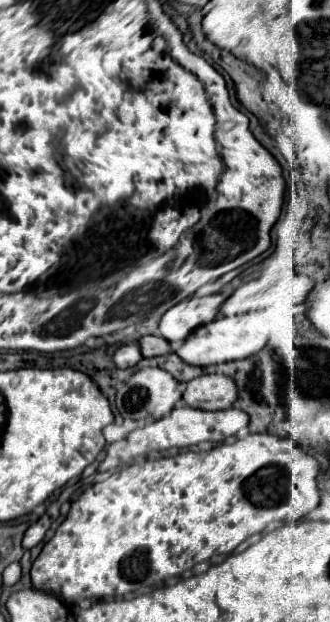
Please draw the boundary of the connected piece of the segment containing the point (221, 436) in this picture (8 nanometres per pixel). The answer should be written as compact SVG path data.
M185 405L175 407L167 417L161 417L159 421L147 423L135 431L131 431L125 439L115 441L107 447L107 459L99 465L97 473L109 471L113 467L123 467L127 465L131 459L135 457L145 457L153 451L165 451L171 447L189 447L189 445L197 445L201 441L213 441L213 443L221 443L229 437L233 437L239 429L247 427L249 417L245 411L241 409L223 409L223 411L199 411L199 409L191 409Z

